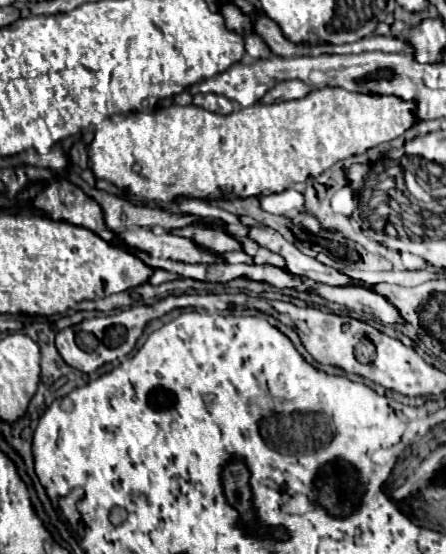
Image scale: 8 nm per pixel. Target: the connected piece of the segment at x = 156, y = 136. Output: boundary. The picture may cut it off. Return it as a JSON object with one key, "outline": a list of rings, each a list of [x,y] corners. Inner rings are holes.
{"outline":[[[323,87],[311,91],[303,99],[273,105],[255,103],[251,107],[233,111],[231,115],[209,113],[195,105],[171,105],[155,113],[129,113],[119,123],[105,119],[97,127],[95,139],[89,145],[89,157],[95,177],[125,189],[127,193],[153,201],[169,203],[177,197],[219,199],[221,195],[257,197],[281,193],[295,183],[305,183],[307,177],[321,175],[341,159],[365,153],[379,143],[401,137],[415,123],[417,117],[413,101],[403,101],[395,95],[367,95],[351,93],[341,87]],[[133,165],[137,165],[139,171],[133,171]]]}

